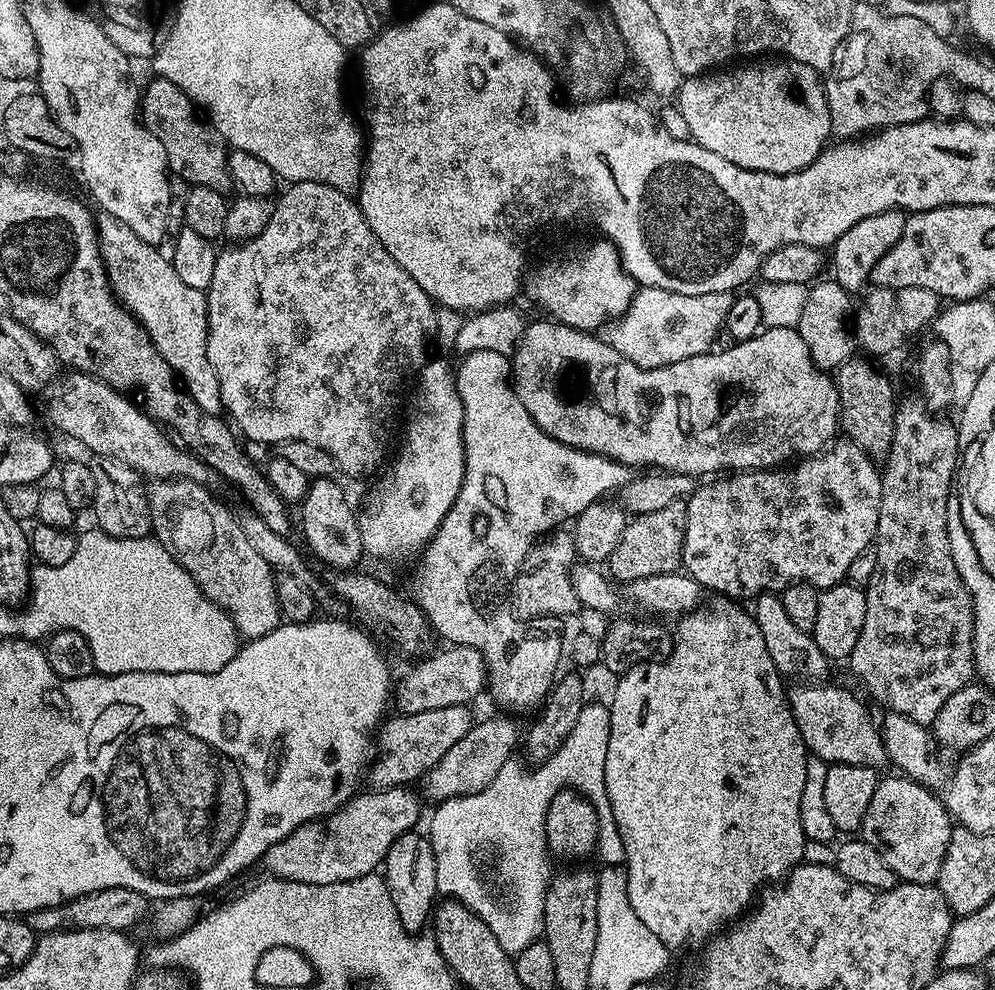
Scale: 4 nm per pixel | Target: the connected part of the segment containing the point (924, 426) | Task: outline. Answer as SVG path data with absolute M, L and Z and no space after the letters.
M916 398L897 407L893 441L882 460L882 502L874 541L876 565L864 593L866 622L862 622L862 634L858 634L858 642L846 661L861 686L878 703L889 704L891 711L925 726L936 721L938 710L946 706L950 694L958 694L958 690L973 683L976 670L972 657L972 596L958 574L958 566L954 566L948 537L948 497L960 459L960 433L953 421L951 424L939 418Z

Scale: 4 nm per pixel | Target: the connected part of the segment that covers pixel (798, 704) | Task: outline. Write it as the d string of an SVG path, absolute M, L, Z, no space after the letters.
M804 682L800 688L788 692L788 704L802 734L804 744L811 755L833 764L866 766L877 770L886 764L884 737L881 729L872 721L868 708L844 688L831 688L828 682Z

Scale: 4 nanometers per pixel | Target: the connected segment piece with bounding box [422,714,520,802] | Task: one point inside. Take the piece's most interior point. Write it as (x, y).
(470, 765)

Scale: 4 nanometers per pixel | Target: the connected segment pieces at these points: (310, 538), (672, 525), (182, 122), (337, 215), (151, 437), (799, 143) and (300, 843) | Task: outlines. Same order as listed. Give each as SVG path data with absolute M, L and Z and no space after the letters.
M312 480L308 486L308 493L304 501L298 505L300 512L300 528L304 531L304 540L308 543L308 548L324 564L329 564L332 570L352 570L357 567L360 556L365 555L362 534L360 533L360 521L357 511L348 507L348 500L344 497L344 492L333 484L330 480Z
M679 502L665 506L662 510L633 515L624 527L616 548L607 558L609 575L615 581L621 580L621 583L627 584L636 578L677 571L683 563L681 548L686 534L687 509L687 503Z
M156 76L152 78L138 100L138 111L141 121L148 131L162 142L168 159L168 171L185 185L210 187L223 193L229 187L228 153L225 141L221 140L216 129L198 111L192 99L174 82Z
M322 182L289 183L285 188L288 189L284 193L279 193L270 222L266 222L260 233L252 240L228 246L232 248L217 255L214 278L210 278L210 286L206 290L206 354L220 383L220 403L223 411L234 421L235 427L260 444L278 446L283 440L310 442L314 446L322 446L326 454L333 456L337 469L343 475L345 472L348 476L368 476L380 463L385 463L384 451L388 448L388 431L392 428L392 419L396 416L396 407L400 404L400 391L403 390L404 383L408 379L411 381L429 359L428 340L430 344L436 331L434 301L426 294L426 290L422 290L422 286L418 286L418 282L414 282L414 278L410 278L410 274L406 274L406 270L402 270L402 266L398 266L398 262L394 262L394 258L390 258L386 246L378 242L374 230L370 230L370 226L364 221L359 203L349 193L334 186L326 186Z
M68 370L65 373L65 376L57 375L42 392L44 416L58 431L89 448L92 456L114 458L114 462L130 466L149 481L193 480L205 486L211 485L214 479L212 469L175 439L168 438L143 407L132 405L124 397L127 395L123 391L111 388L88 372Z
M756 58L751 62L741 64L744 64L741 68L729 67L727 70L712 70L707 74L690 76L681 83L678 91L678 99L680 98L678 100L678 107L682 110L682 114L686 118L686 123L690 126L691 139L695 143L702 145L706 150L710 150L714 154L726 158L726 162L734 162L734 166L742 166L746 170L769 172L770 174L790 174L791 172L802 170L806 166L810 166L810 162L814 162L814 158L818 158L818 154L824 151L832 136L830 110L828 109L828 99L824 97L824 80L821 73L802 62L787 58Z
M408 786L364 791L357 791L352 799L347 800L341 808L337 808L323 820L307 820L305 824L298 826L298 830L282 838L282 842L274 842L274 846L266 850L262 861L262 867L268 871L265 873L277 880L293 880L314 886L341 884L373 875L383 865L390 846L394 846L397 838L417 827L416 823L420 820L421 797L416 797L412 793L413 789Z

